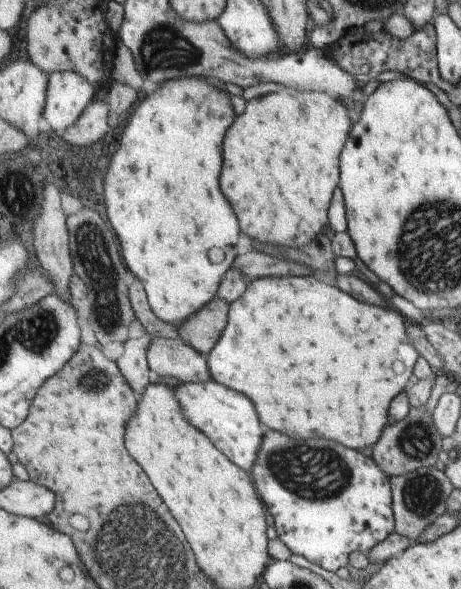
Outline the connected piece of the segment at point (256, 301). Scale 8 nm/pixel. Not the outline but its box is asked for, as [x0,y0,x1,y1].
[207,275,419,450]

